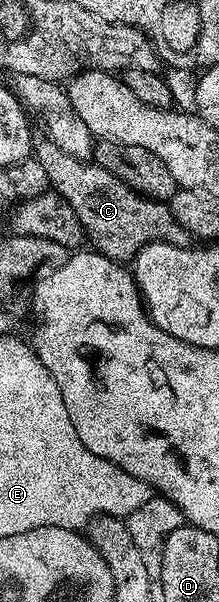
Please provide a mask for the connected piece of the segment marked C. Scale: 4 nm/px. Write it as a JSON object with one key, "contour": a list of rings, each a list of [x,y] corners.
{"contour":[[[44,134],[31,137],[33,159],[45,166],[48,185],[69,206],[73,206],[73,214],[83,227],[83,235],[92,240],[94,247],[111,260],[130,261],[146,244],[164,240],[166,244],[188,247],[192,236],[185,226],[177,222],[171,213],[170,203],[162,200],[148,200],[140,192],[133,191],[121,178],[109,174],[101,165],[84,162],[82,159],[63,153],[56,142]]]}

